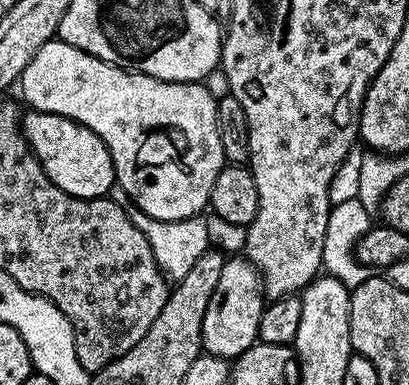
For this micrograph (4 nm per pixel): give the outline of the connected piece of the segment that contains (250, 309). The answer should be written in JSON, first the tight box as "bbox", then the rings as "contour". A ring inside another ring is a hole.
{"bbox":[202,256,265,359],"contour":[[[229,256],[224,262],[218,287],[214,287],[210,303],[206,306],[206,315],[202,319],[203,352],[225,359],[242,356],[250,346],[257,344],[258,323],[262,319],[265,304],[260,272],[248,262],[247,257]]]}

